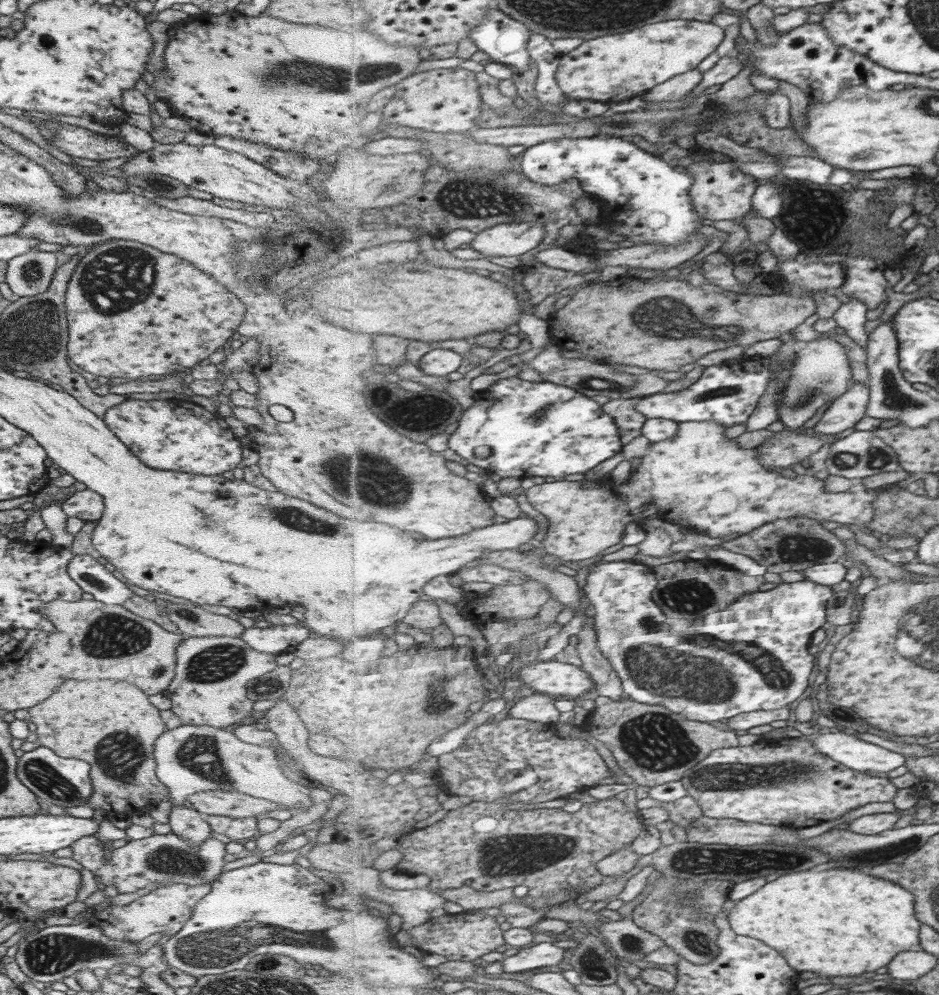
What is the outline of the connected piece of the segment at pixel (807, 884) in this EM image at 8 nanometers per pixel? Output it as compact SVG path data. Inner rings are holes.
M807 870L785 874L769 881L761 890L736 902L728 915L737 934L761 939L772 946L799 972L817 972L825 976L859 976L889 966L893 959L906 950L923 950L920 932L922 922L916 915L916 895L889 879L873 878L853 870Z

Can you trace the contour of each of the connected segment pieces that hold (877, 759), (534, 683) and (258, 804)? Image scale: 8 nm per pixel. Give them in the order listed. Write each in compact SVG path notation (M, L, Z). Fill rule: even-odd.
M822 731L817 735L808 732L804 736L821 752L859 772L883 774L893 772L906 764L903 754L891 752L877 744L859 740L849 732Z
M531 659L518 672L521 682L528 684L537 693L552 695L554 698L577 700L596 686L591 675L581 666Z
M221 790L193 793L186 796L191 808L200 814L229 818L259 817L264 812L286 810L281 804L273 804L263 798L255 798L237 792Z

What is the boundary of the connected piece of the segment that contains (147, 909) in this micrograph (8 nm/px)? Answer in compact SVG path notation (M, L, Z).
M175 883L169 886L157 887L148 893L145 892L124 906L109 905L101 911L92 912L87 923L91 926L98 926L98 929L107 937L113 940L139 942L155 932L165 932L166 938L174 935L182 929L183 923L189 920L192 908L198 900L201 900L210 891L208 883L197 886Z

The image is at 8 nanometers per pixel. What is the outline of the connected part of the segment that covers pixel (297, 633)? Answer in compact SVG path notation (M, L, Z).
M279 624L266 628L253 626L244 629L239 638L257 652L278 655L293 652L299 642L310 635L311 632L303 624Z

